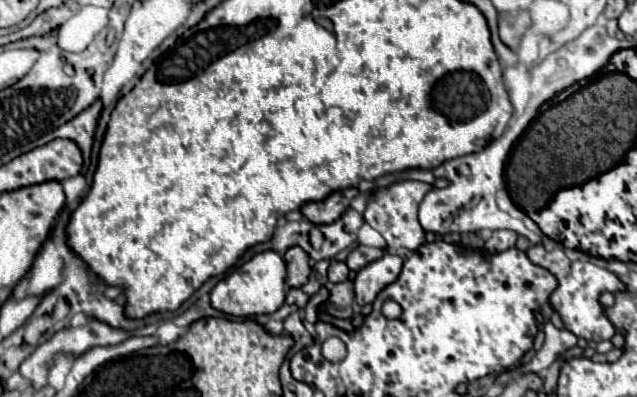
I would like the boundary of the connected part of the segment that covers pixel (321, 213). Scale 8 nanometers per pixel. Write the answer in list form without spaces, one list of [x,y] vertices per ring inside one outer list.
[[[336,191],[330,197],[322,199],[322,201],[314,201],[314,203],[306,203],[300,213],[312,221],[314,225],[326,225],[330,221],[336,221],[342,213],[344,213],[346,205],[342,203],[342,193]]]

